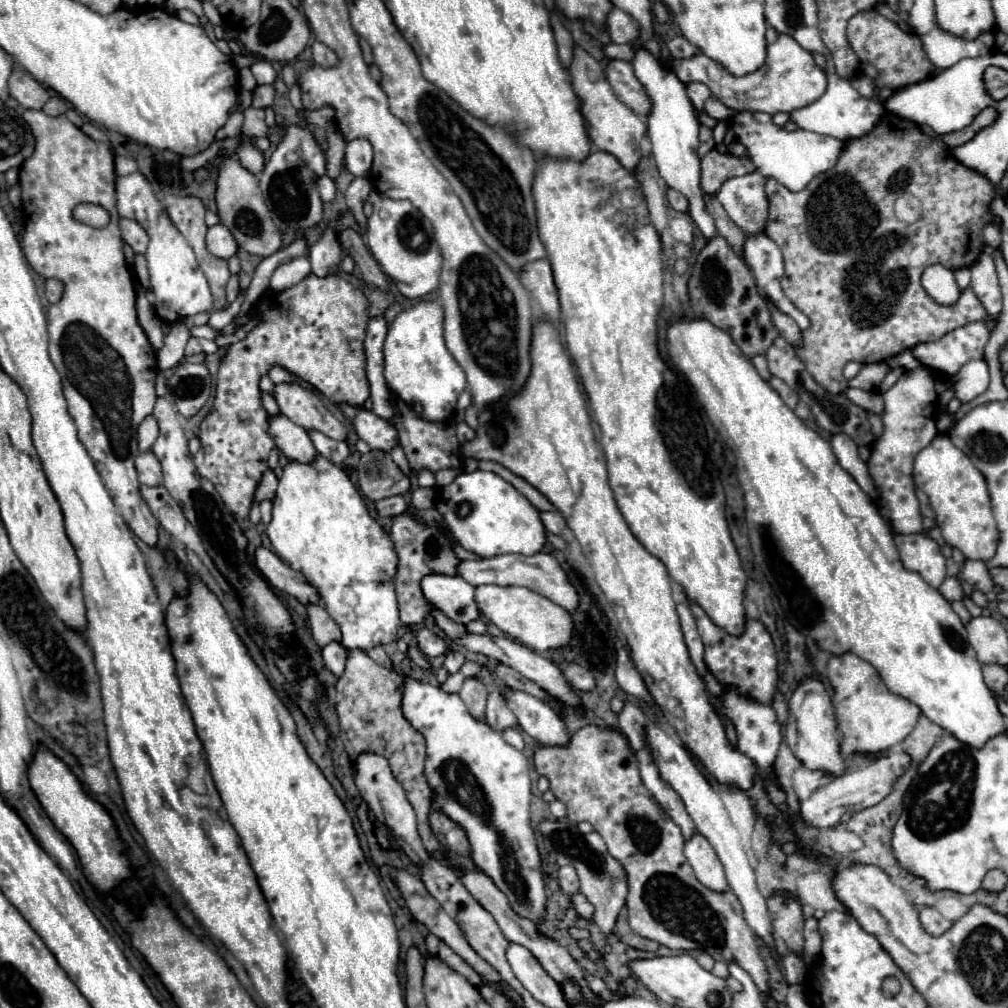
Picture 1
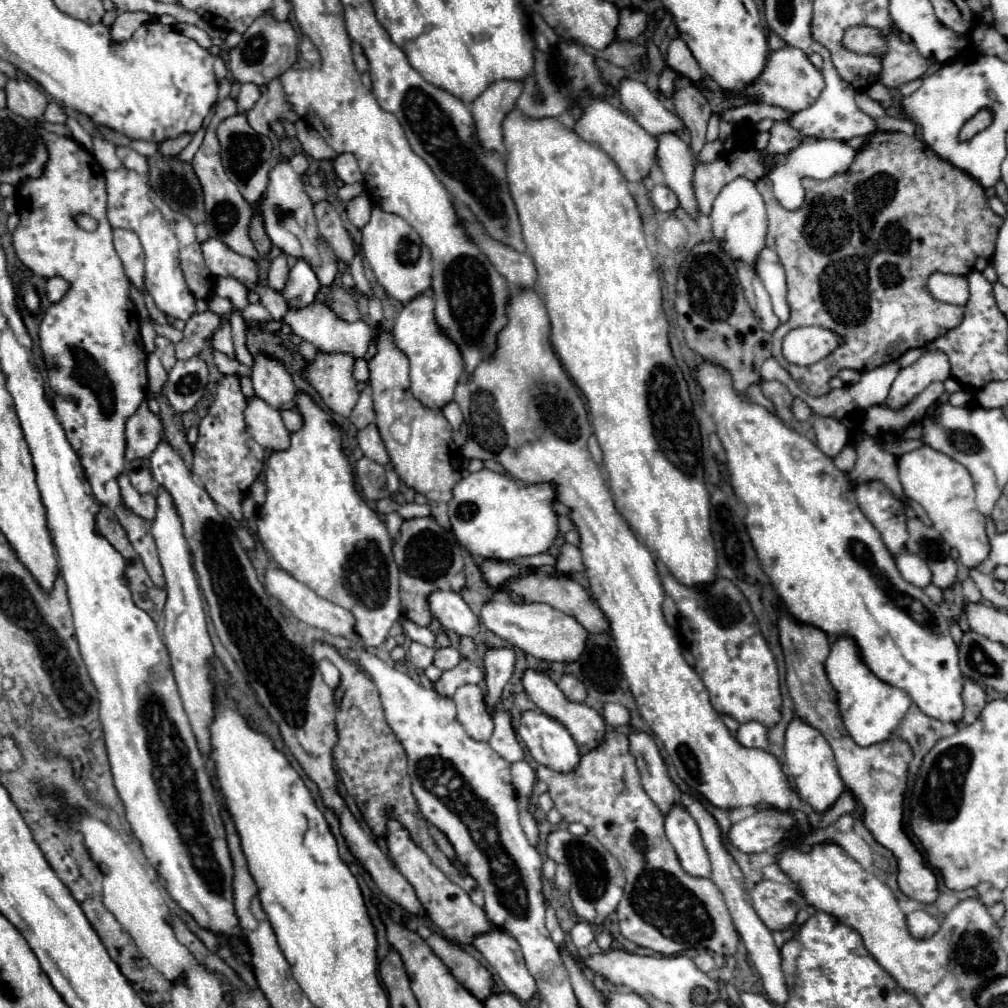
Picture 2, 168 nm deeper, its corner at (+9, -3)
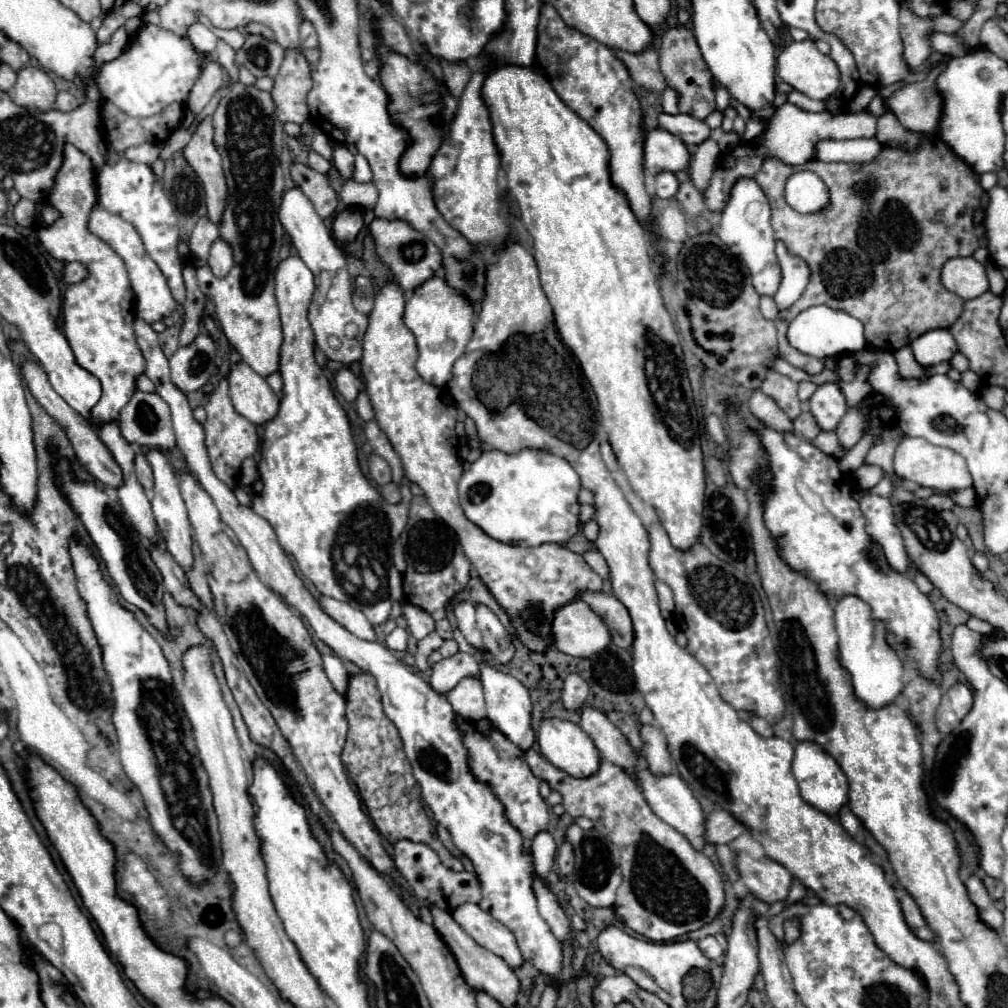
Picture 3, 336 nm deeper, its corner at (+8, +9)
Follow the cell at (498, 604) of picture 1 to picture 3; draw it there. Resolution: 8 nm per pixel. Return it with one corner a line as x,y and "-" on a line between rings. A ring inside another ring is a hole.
573,601
557,611
553,637
559,651
579,659
597,655
611,645
611,635
603,619
583,601

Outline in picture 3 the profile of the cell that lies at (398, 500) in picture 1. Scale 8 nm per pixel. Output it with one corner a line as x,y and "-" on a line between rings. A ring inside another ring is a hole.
387,483
385,487
381,487
381,495
383,495
389,503
399,503
399,501
401,501
399,485
395,485
395,483

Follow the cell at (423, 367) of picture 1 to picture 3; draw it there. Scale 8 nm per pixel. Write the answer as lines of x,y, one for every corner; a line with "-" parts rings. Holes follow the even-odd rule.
431,277
421,287
417,287
405,307
405,325
417,339
417,373
423,377
423,381
437,387
447,385
453,363
463,355
465,345
473,335
473,321
475,307
469,307
469,303
465,303
465,299
461,299
461,295
457,295
457,291
453,291
453,287
449,287
443,277

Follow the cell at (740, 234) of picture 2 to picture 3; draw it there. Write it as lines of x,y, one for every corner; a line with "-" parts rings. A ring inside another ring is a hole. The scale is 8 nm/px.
739,179
737,185
731,191
727,207
721,211
721,225
717,229
717,237
737,255
751,271
753,287
757,287
759,295
773,297
777,293
777,287
781,285
781,267
777,267
777,255
775,255
775,237
771,229
771,207
757,185
755,179

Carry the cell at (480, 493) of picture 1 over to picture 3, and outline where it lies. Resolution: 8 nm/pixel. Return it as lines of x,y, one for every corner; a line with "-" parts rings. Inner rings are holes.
495,449
483,451
459,481
459,501
467,519
497,541
523,547
569,541
581,525
579,491
577,471
565,459
537,449
511,455

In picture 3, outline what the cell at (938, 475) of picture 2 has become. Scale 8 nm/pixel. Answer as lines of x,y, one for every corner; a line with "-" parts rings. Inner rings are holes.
905,437
895,451
895,473
903,479
915,481
921,487
929,487
929,489
937,489
943,493
949,491
959,491
965,487
971,487
971,475
967,471
967,463
961,455
957,455
955,451
947,449
947,447
937,447
933,443
929,443
927,439
915,439
915,437

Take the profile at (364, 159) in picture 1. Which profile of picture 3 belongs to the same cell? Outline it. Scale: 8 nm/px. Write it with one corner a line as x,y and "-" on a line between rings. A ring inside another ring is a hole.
339,143
339,145
333,147
333,163
335,163
335,169
339,171
341,179
349,181
351,175
353,175
353,163
355,163
355,159
353,159
353,153
345,145

